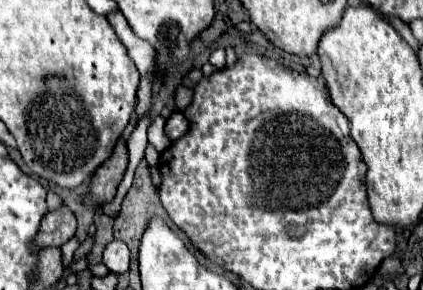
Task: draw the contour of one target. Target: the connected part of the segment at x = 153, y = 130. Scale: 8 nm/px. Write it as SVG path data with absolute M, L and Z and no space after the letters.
M158 115L158 117L152 119L152 123L150 123L150 127L148 127L148 141L150 141L160 153L166 149L166 145L170 145L170 141L168 141L168 137L166 137L166 133L164 133L164 123L166 123L166 119L164 119L162 115Z

